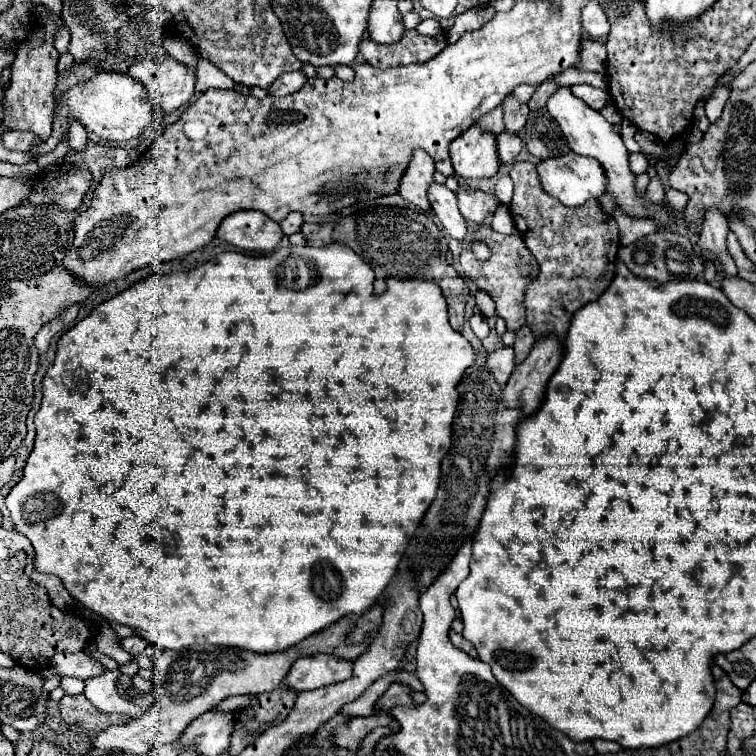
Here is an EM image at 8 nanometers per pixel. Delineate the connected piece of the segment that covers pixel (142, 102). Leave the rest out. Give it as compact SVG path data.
M95 73L89 81L75 85L61 97L61 103L55 107L55 123L49 141L41 147L39 155L55 149L61 133L67 133L69 117L77 117L87 129L109 141L129 141L139 137L155 121L155 105L147 95L147 87L127 73Z

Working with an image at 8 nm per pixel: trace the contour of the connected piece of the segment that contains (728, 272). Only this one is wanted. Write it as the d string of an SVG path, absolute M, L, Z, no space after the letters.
M715 209L707 211L703 231L697 241L697 251L709 251L715 255L715 263L719 263L723 267L723 271L721 271L723 279L737 277L737 267L727 251L727 233L729 233L727 219Z

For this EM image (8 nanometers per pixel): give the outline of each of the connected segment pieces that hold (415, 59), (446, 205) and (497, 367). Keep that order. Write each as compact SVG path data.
M405 31L405 39L395 43L393 47L385 47L375 43L373 39L361 41L361 55L365 61L377 69L401 67L401 65L425 63L433 59L447 45L445 35L425 37L417 31Z
M433 183L429 187L429 201L431 201L433 213L441 219L447 233L457 241L465 241L469 229L467 229L465 217L457 207L457 193L449 191L445 185Z
M501 347L501 349L497 349L495 353L491 353L487 357L485 369L493 371L495 379L505 385L507 379L509 379L509 375L515 369L515 349L513 347Z

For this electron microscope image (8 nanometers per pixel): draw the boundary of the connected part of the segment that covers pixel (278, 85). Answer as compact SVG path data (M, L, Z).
M293 71L293 73L285 73L281 77L277 77L273 81L273 85L269 87L269 93L271 95L277 95L277 97L285 97L289 93L295 93L299 91L307 81L307 75L303 71Z

